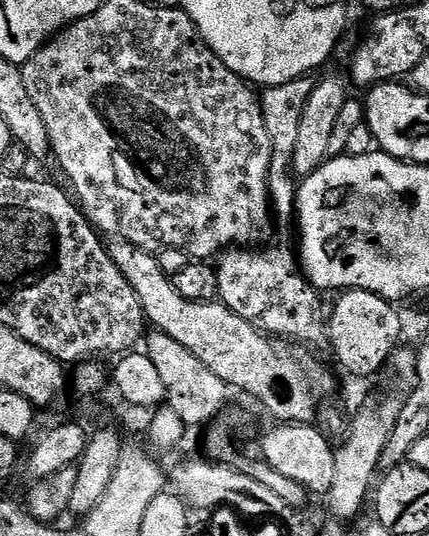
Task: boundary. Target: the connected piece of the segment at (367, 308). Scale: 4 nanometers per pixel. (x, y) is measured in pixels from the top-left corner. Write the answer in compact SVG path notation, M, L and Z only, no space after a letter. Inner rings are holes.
M348 290L339 298L342 299L334 306L334 316L328 320L328 336L334 340L334 350L346 372L365 380L395 357L398 342L403 341L400 310L391 299L381 298L371 290Z

